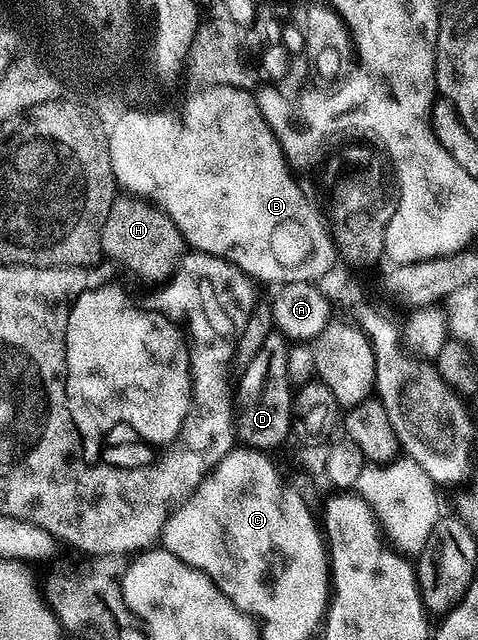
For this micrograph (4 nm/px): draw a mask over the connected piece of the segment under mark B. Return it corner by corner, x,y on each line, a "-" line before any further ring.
231,83
229,85
207,85
197,90
195,97
190,97
182,105
182,114
173,117
169,111
162,111
156,119
140,119
138,113
133,113
130,118
116,122
114,128
115,142
110,152
110,162
114,172
114,180
119,186
124,185
129,194
143,199
149,199
159,209
163,209
176,223
183,242
191,250
200,253
211,253
213,257
222,257
230,261
237,269
251,271
250,269
310,269
309,276
322,277
336,262
336,248
327,223
322,213
314,209
304,197
297,177
292,172
292,167
286,161
284,151
272,135
264,115
260,111
255,94
245,93
242,87

